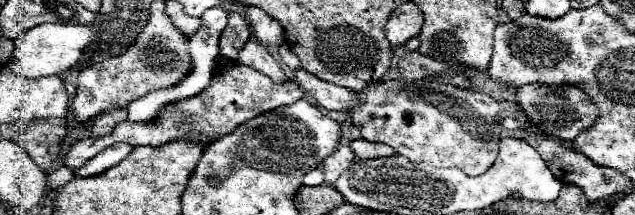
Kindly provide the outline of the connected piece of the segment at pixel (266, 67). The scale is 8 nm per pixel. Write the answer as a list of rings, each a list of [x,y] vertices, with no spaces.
[[[250,39],[244,49],[240,51],[238,55],[238,61],[248,65],[248,67],[254,67],[256,71],[268,75],[272,81],[276,83],[288,83],[290,79],[286,77],[286,73],[282,71],[280,63],[268,53],[268,49],[264,45],[260,45],[256,39]]]

